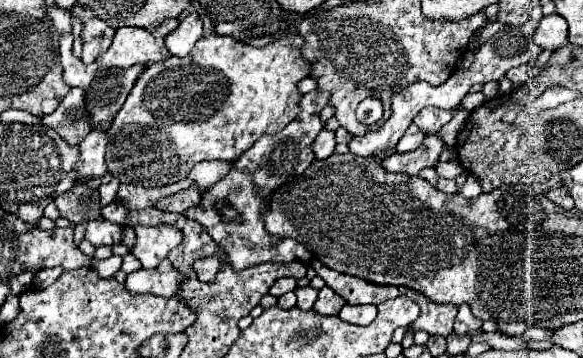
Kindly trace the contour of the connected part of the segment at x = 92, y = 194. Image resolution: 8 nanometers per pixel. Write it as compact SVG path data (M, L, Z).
M75 184L69 192L63 192L55 198L55 206L63 218L71 224L89 222L101 218L101 200L99 192L87 188L85 184Z

